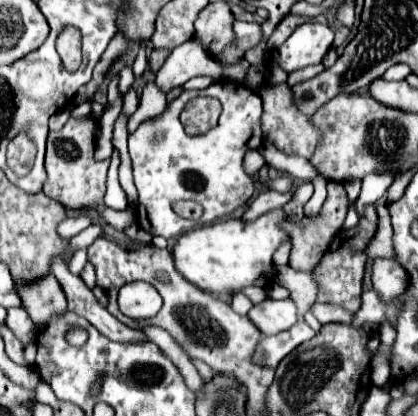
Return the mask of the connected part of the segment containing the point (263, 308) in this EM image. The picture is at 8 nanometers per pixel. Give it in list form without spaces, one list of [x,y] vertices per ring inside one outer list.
[[[265,299],[263,303],[253,305],[247,317],[253,321],[255,327],[259,327],[263,335],[277,335],[297,323],[297,307],[291,299]]]

